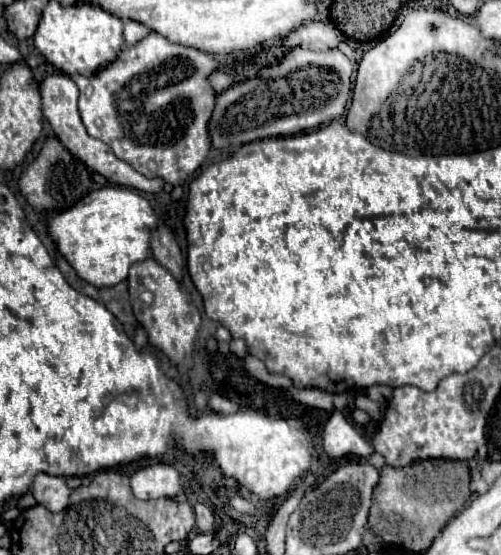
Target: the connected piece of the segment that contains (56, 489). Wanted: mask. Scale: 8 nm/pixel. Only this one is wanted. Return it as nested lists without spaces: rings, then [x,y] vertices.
[[[38,473],[36,479],[34,479],[34,485],[32,485],[32,495],[48,511],[58,513],[58,511],[62,511],[68,505],[70,489],[68,489],[64,477]]]

